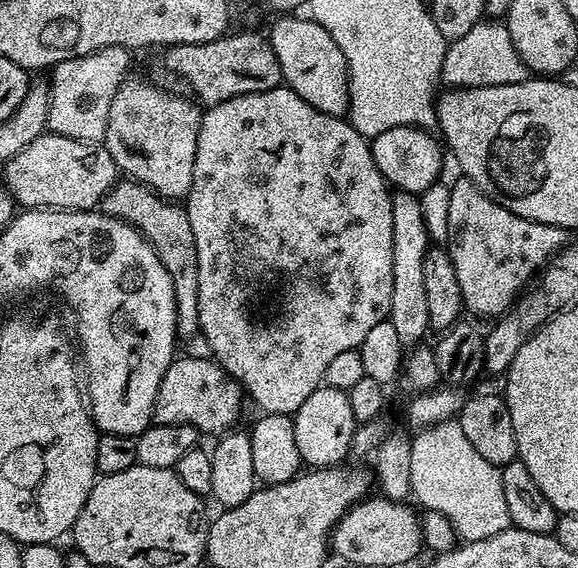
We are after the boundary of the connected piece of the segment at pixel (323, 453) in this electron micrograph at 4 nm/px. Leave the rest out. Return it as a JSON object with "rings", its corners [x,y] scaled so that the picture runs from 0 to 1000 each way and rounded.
{"rings":[[[567,680],[548,681],[519,713],[519,720],[505,732],[512,783],[519,790],[519,805],[531,824],[583,822],[593,813],[599,799],[607,799],[612,783],[612,761],[623,746],[609,734],[609,706],[604,694],[588,685]]]}

